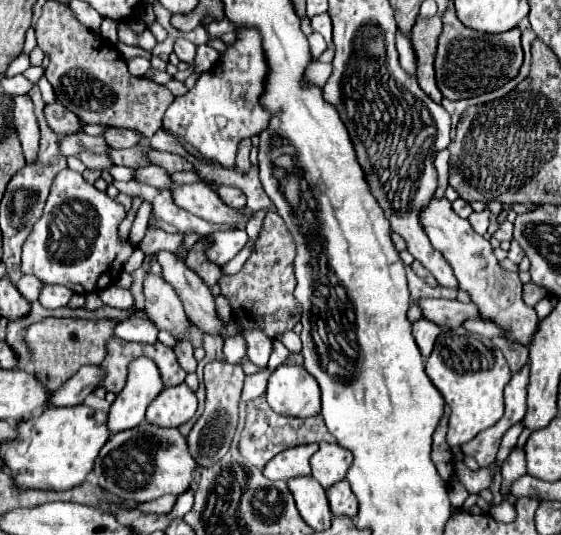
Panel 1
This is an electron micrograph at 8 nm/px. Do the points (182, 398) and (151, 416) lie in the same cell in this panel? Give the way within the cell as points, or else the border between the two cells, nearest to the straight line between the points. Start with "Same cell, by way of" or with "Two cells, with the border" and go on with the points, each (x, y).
Same cell, by way of (177, 404), (153, 411)

